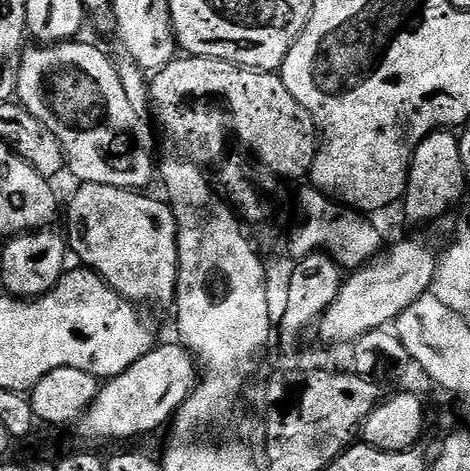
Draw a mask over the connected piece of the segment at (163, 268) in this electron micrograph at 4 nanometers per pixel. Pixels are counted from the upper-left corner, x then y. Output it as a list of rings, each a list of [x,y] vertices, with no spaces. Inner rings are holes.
[[[85,183],[79,184],[77,188],[70,206],[64,209],[69,252],[73,256],[75,253],[85,268],[100,274],[106,284],[113,287],[120,296],[142,307],[169,306],[173,302],[174,288],[178,282],[178,228],[169,204],[162,199],[157,201],[154,197],[145,197],[145,192],[133,189]]]

